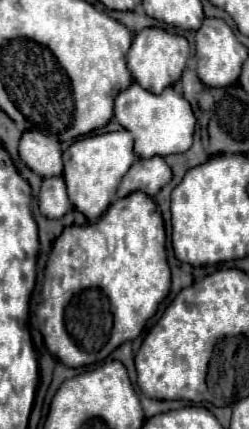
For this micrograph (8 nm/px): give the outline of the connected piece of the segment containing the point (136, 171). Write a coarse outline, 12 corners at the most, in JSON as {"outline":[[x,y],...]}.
{"outline":[[162,157],[138,159],[118,197],[144,191],[154,197],[172,171]]}

